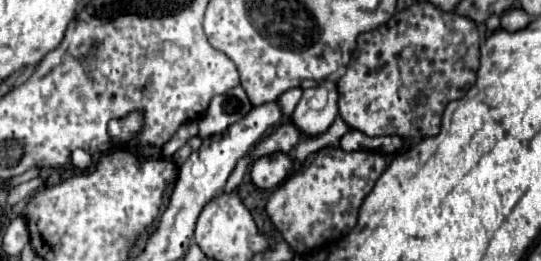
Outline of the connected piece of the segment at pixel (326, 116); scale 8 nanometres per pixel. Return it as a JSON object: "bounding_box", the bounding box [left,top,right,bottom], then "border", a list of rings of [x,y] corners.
{"bounding_box":[291,80,339,136],"border":[[[323,80],[323,82],[319,82],[319,86],[325,86],[329,90],[329,98],[327,98],[325,108],[319,112],[309,108],[307,102],[315,94],[315,88],[309,88],[309,90],[303,90],[301,102],[297,104],[297,108],[291,116],[291,120],[297,122],[297,126],[301,126],[301,132],[307,136],[317,136],[317,134],[325,132],[339,114],[339,110],[337,110],[337,84],[333,80]]]}

